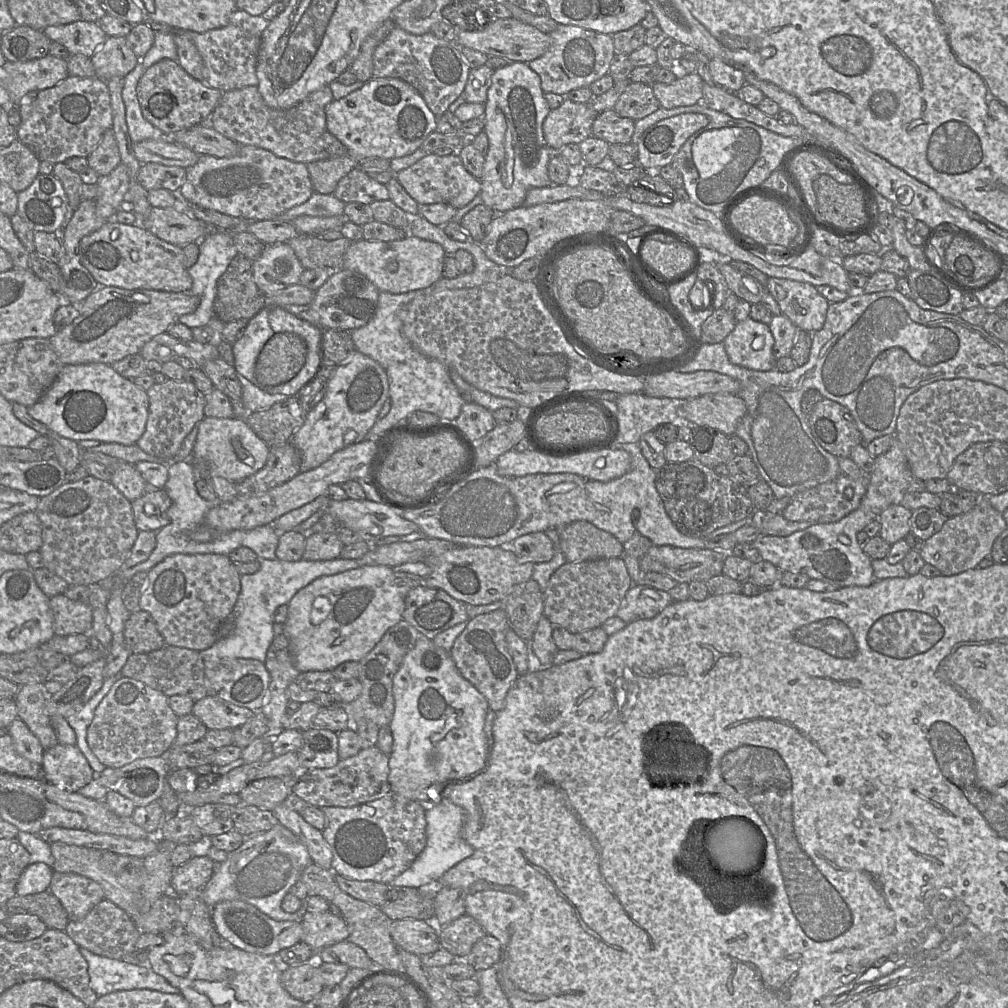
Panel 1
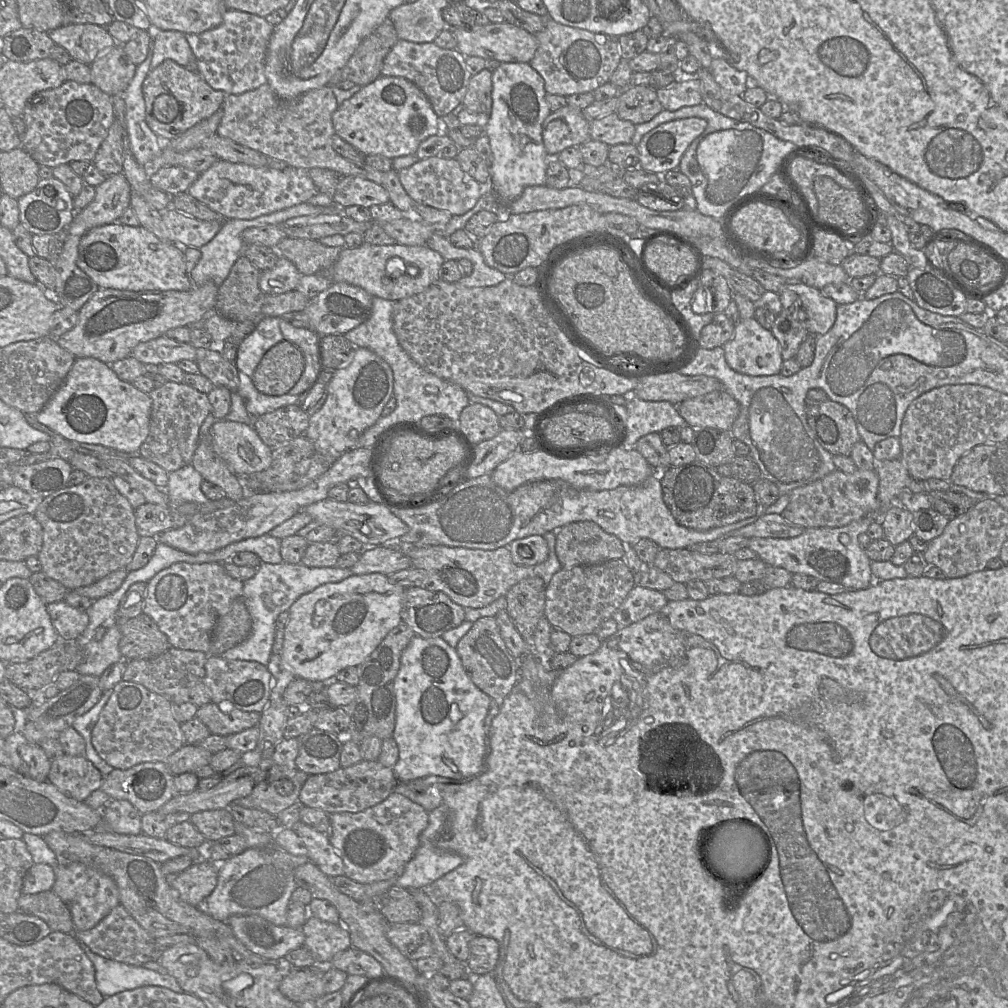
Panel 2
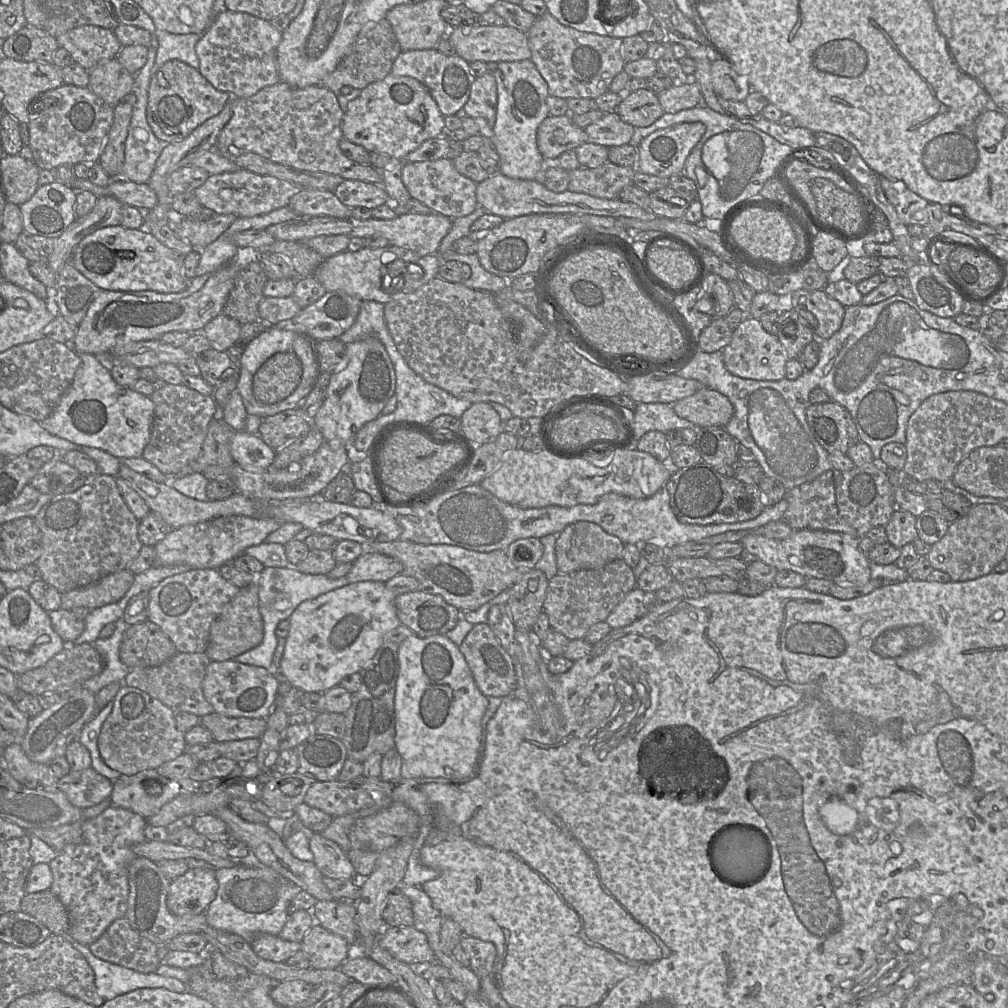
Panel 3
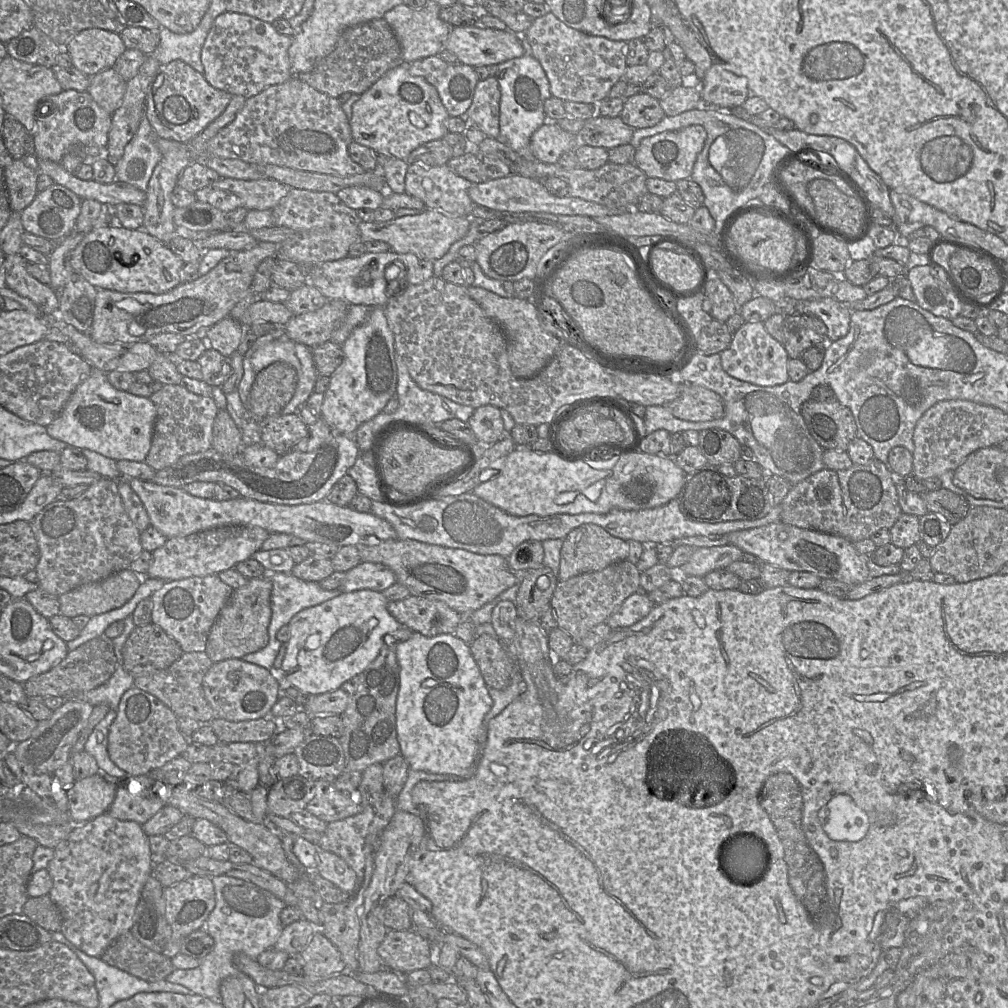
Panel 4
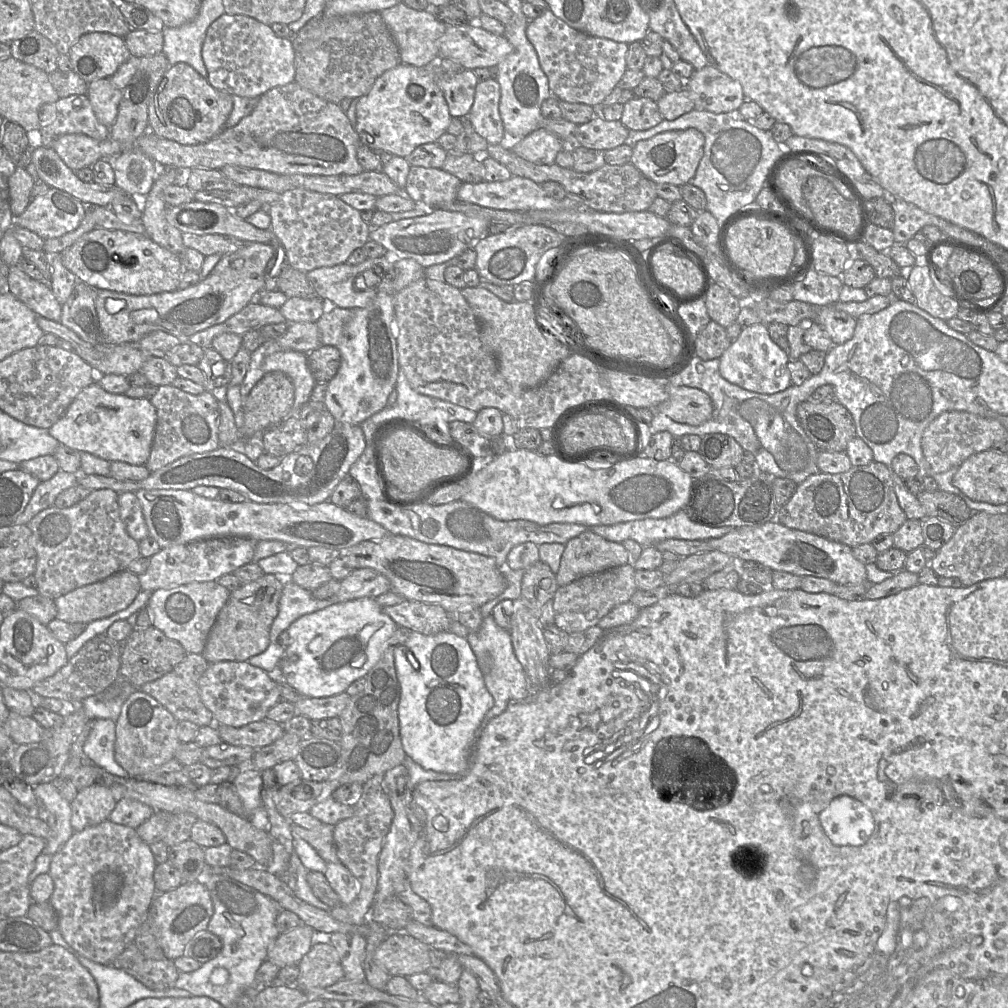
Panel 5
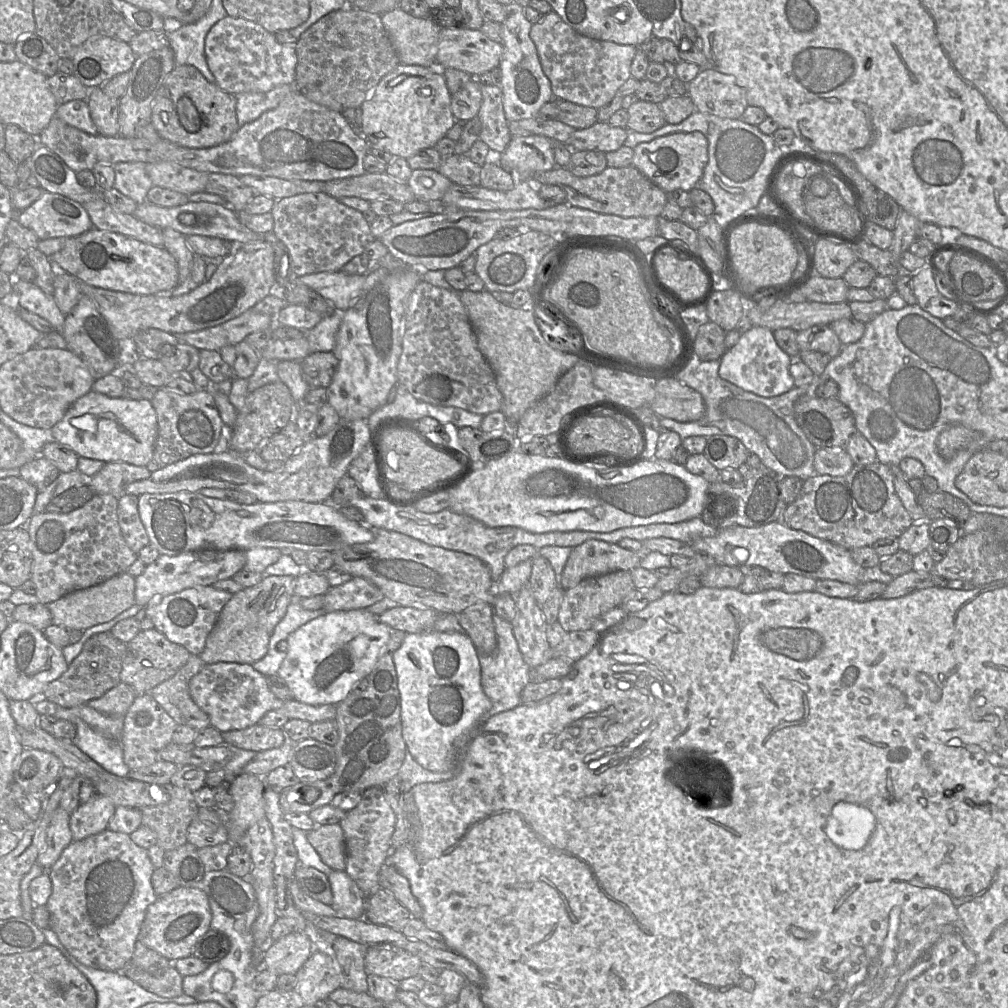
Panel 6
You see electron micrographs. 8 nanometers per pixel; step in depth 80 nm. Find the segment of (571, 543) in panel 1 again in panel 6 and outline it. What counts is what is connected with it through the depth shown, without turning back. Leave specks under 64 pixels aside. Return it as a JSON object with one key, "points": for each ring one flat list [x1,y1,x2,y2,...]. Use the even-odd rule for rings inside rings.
{"points":[[589,539,573,547,559,576,559,588,567,590,586,578,618,570,631,571,639,566,642,554,618,544]]}

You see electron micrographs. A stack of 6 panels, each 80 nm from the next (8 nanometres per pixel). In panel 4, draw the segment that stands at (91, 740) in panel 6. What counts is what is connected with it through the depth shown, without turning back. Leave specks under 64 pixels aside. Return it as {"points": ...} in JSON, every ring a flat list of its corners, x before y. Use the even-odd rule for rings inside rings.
{"points":[[110,709,88,736,84,744,84,751,95,759,100,772,112,778,125,779,128,775,110,760,107,753,107,735,115,717,116,710]]}

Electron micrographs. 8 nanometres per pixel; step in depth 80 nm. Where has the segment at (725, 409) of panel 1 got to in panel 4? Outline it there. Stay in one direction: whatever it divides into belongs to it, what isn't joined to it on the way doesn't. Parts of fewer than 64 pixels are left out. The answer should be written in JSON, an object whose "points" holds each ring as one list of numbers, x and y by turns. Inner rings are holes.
{"points":[[684,384,684,390,665,406,673,416,690,422,705,422,724,416,724,403,715,392,693,384]]}

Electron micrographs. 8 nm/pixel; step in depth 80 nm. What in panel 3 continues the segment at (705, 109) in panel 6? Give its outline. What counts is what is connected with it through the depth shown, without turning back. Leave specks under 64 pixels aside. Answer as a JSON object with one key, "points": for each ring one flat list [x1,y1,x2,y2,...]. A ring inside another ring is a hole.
{"points":[[724,58,711,61,711,77,714,91,722,98,744,101,751,91,746,75,736,73]]}

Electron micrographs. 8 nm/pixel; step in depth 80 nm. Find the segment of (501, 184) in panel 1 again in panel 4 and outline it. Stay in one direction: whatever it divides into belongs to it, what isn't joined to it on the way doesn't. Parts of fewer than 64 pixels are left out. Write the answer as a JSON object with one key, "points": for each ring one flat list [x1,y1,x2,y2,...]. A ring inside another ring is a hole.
{"points":[[525,33,520,35,525,54,518,58,513,58,498,64,496,74,500,88,499,103,499,132,503,141,517,154,526,160,535,160,530,152,530,139,532,134,547,120,544,113,544,101,552,96,550,85,545,71,537,59,531,55,531,47,525,38]]}

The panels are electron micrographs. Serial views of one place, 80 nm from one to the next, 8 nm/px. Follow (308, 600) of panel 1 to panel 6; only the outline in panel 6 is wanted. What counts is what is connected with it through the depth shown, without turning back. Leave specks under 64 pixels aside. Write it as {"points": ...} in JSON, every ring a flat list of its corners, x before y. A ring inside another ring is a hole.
{"points":[[366,608,327,612,308,621,288,636,288,650,278,675,286,682,294,700,314,706,339,704,350,694,355,683,372,672,391,633,392,628,380,622,379,617]]}

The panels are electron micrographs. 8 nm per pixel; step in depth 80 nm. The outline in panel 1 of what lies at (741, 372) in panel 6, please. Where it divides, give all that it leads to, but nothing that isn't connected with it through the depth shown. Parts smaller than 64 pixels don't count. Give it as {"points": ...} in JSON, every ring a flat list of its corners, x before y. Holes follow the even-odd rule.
{"points":[[748,317,736,323,723,344,729,360,735,365,756,371,775,369,774,338,767,324]]}

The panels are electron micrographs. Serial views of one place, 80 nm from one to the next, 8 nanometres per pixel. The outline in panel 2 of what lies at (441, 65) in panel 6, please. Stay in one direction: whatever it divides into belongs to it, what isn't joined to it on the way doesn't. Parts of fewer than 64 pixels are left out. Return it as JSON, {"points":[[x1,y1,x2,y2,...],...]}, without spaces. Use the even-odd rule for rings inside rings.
{"points":[[509,22,489,23,479,28,465,30,462,28,450,28,457,41,457,49,464,56,477,56,485,60,497,60,501,63,529,63,535,56,538,41,532,34]]}

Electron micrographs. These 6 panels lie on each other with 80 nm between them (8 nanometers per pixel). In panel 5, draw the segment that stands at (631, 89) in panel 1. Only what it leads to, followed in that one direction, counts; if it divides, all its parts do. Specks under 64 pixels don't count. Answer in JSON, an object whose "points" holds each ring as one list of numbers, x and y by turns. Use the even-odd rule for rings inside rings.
{"points":[[634,97,624,104,622,124,629,130,647,130,658,125,663,117,657,101,646,97]]}

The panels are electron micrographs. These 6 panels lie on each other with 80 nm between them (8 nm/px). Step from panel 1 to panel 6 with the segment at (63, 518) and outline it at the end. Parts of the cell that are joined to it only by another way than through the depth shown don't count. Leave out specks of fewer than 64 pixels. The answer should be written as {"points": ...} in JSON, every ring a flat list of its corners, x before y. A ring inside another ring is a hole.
{"points":[[94,494,86,504,69,513,34,513,26,528,32,553,30,579,36,585,36,597,45,605,69,593,96,586,124,573,138,559,138,555,128,547,123,538,118,524,118,499,111,494]]}

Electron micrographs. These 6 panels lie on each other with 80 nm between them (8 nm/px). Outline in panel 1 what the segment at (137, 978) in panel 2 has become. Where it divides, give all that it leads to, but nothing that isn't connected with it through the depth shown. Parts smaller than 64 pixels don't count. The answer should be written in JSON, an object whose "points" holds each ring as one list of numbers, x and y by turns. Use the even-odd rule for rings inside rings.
{"points":[[80,947,88,963,90,987,98,997,115,991,149,989,163,993,180,994,164,977,148,965,137,965,123,960,111,959]]}

